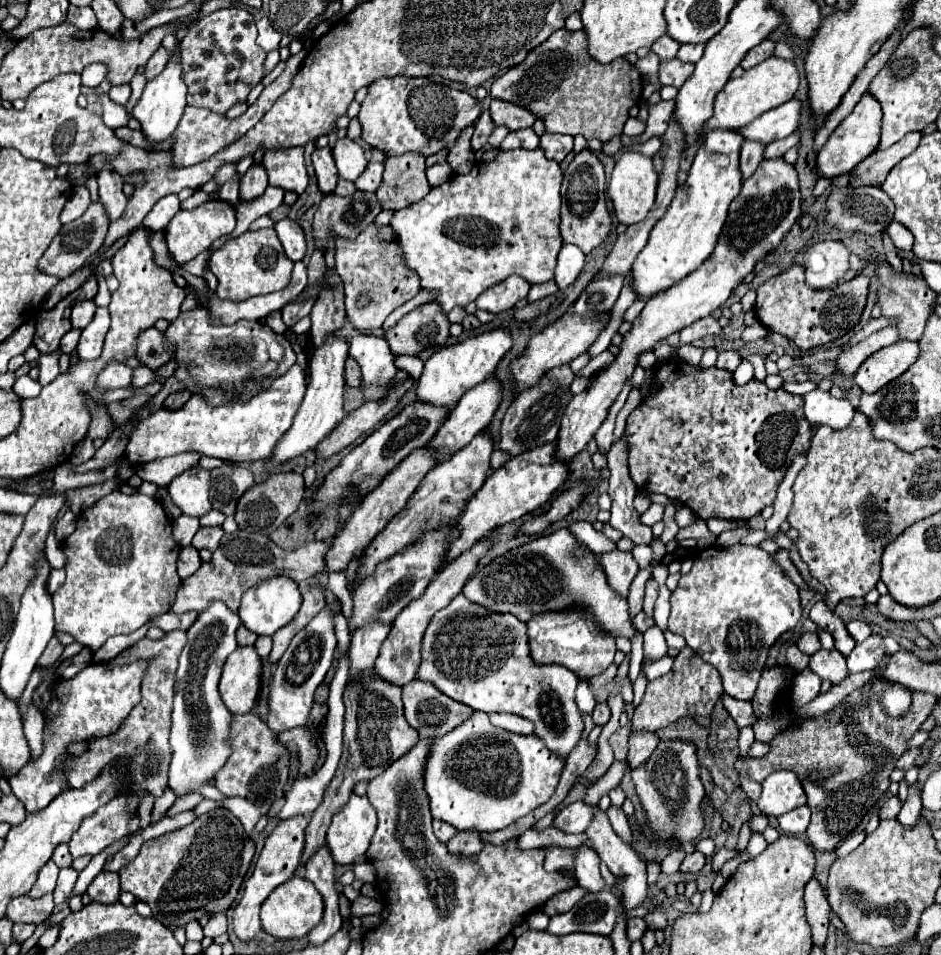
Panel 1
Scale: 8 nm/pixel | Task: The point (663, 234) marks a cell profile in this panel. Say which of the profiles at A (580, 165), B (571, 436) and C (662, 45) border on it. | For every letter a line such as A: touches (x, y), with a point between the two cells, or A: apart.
A: apart
B: touches (711, 253)
C: apart

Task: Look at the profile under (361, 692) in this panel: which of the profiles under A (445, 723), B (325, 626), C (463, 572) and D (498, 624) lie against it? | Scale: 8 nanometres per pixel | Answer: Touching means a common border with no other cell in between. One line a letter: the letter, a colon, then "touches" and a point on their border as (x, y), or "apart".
A: touches (405, 717)
B: apart
C: touches (387, 681)
D: apart

